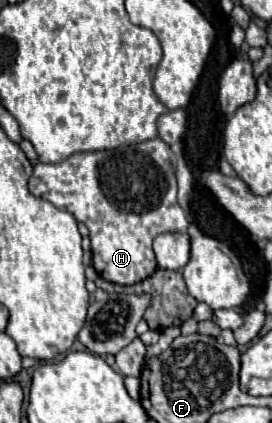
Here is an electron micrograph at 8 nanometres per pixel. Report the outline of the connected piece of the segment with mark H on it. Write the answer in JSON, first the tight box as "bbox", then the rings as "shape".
{"bbox":[29,138,189,284],"shape":[[[161,138],[121,146],[115,150],[81,152],[69,156],[59,164],[39,162],[29,178],[29,192],[61,210],[71,212],[77,222],[83,222],[89,228],[93,266],[101,278],[115,284],[137,284],[157,270],[157,260],[151,248],[153,238],[161,232],[187,232],[189,226],[187,214],[177,204],[177,180],[173,160],[175,158],[169,146]]]}

